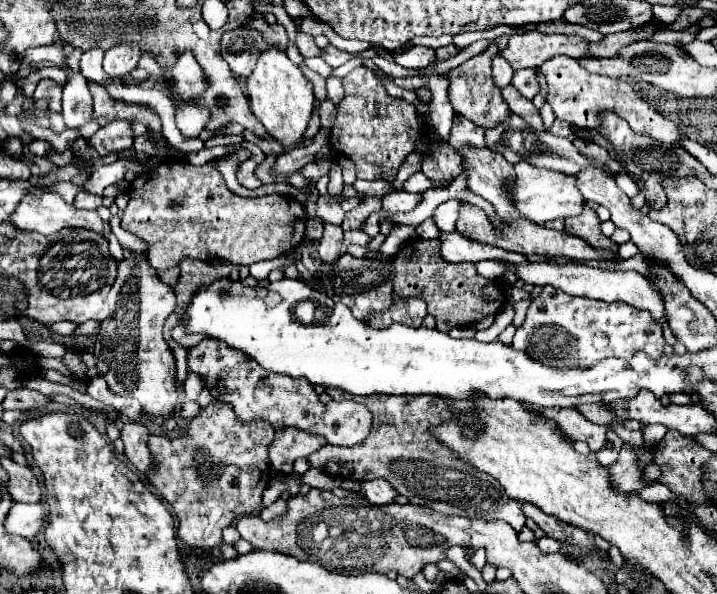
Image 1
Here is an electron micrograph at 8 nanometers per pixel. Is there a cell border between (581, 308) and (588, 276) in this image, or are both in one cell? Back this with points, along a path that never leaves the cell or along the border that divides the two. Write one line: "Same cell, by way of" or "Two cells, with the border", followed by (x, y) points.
Two cells, with the border (542, 286), (551, 285), (556, 289), (561, 289), (568, 295), (576, 297), (607, 302), (623, 301), (636, 309), (649, 311), (652, 319), (659, 325)

